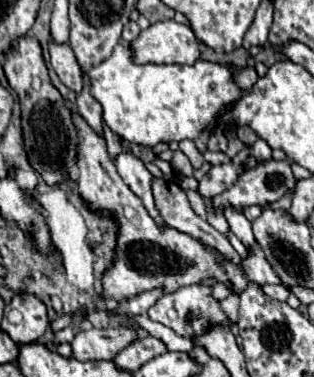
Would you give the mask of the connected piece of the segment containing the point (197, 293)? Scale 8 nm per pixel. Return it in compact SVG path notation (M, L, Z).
M189 284L189 286L181 286L179 290L171 292L171 294L163 294L157 304L153 308L149 308L149 318L171 328L175 334L183 336L183 338L195 338L201 336L203 332L207 332L207 328L213 326L227 326L233 332L237 330L237 326L227 318L227 314L221 310L219 300L213 298L213 288L207 284Z

